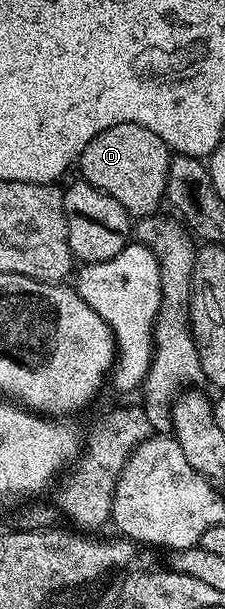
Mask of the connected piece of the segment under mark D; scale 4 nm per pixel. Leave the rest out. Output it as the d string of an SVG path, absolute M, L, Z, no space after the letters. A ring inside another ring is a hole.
M117 124L108 126L84 146L77 167L82 168L81 179L85 183L108 194L108 198L116 198L131 218L145 218L155 215L158 203L163 203L171 155L168 145L152 130L139 124Z

